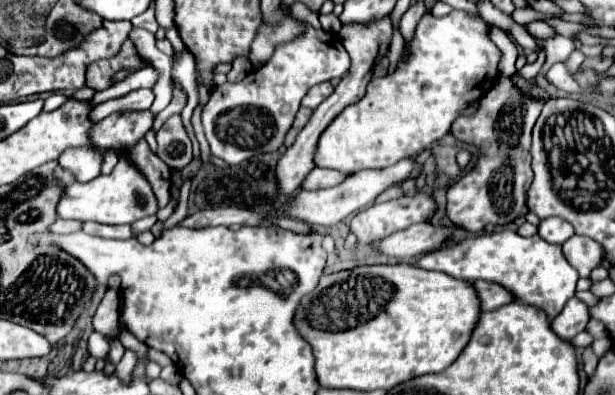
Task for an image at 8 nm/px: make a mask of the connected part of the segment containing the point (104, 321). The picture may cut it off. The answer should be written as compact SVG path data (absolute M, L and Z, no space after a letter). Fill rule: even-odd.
M109 287L103 301L99 303L95 315L93 315L93 327L97 333L103 333L109 339L109 357L111 361L119 361L125 347L117 339L119 331L119 317L121 317L121 307L123 307L123 297L119 289Z

